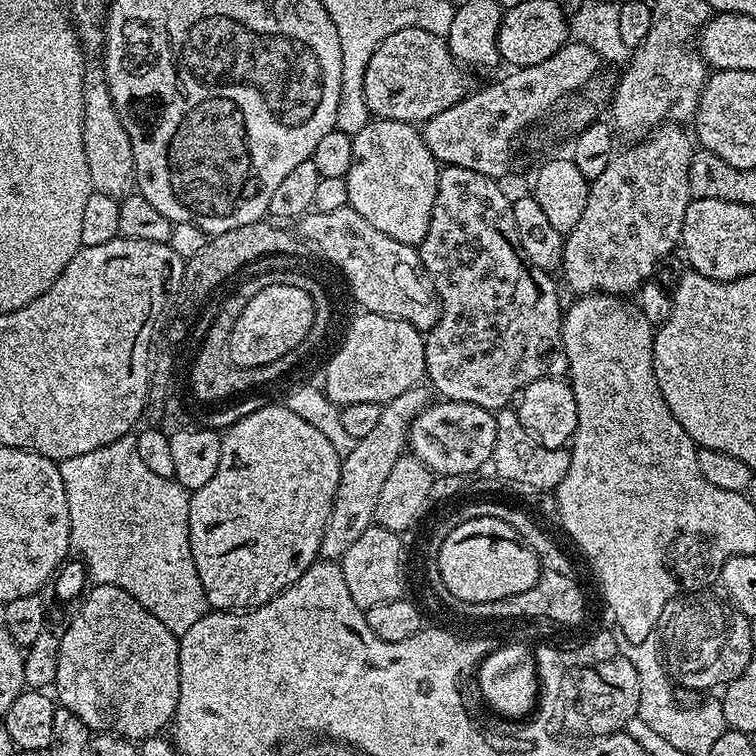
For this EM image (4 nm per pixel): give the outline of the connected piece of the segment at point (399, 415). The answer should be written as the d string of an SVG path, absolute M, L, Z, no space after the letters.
M417 386L388 401L382 407L382 418L378 418L373 432L358 440L354 450L347 452L341 459L338 490L332 503L332 513L326 522L326 530L322 534L320 556L323 559L339 561L340 557L346 554L346 550L350 550L353 542L372 527L376 519L378 494L382 494L382 482L386 482L390 470L394 470L394 462L398 462L398 458L405 455L408 425L423 408L428 407L430 397L427 391L429 392L427 387Z

